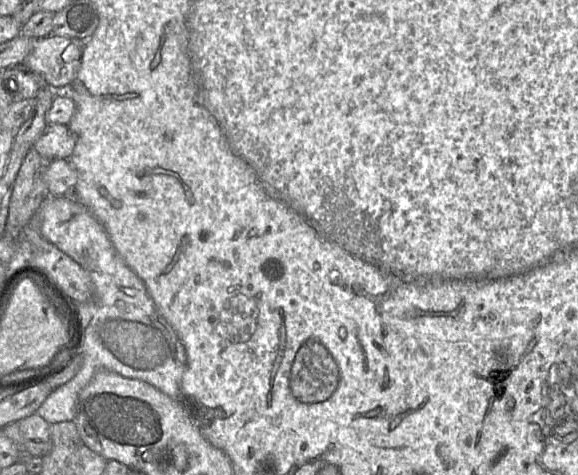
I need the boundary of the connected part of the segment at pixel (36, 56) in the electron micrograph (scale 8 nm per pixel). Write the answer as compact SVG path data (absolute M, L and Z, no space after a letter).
M48 37L33 39L33 48L23 66L40 75L47 87L66 91L77 78L81 67L85 41L77 38Z

